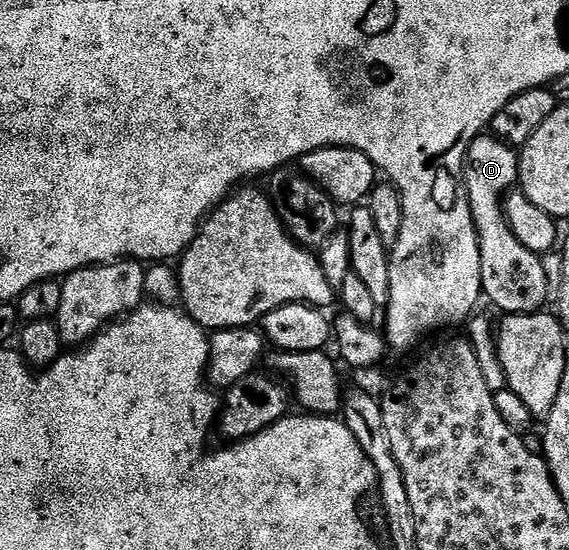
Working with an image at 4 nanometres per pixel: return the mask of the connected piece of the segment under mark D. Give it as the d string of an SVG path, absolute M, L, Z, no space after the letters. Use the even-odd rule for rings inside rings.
M482 133L473 140L465 155L465 187L469 190L469 204L479 241L481 262L481 290L505 315L532 315L540 312L551 299L551 275L545 272L542 256L519 245L519 237L511 233L505 216L505 200L518 186L519 155L509 144L492 133Z

